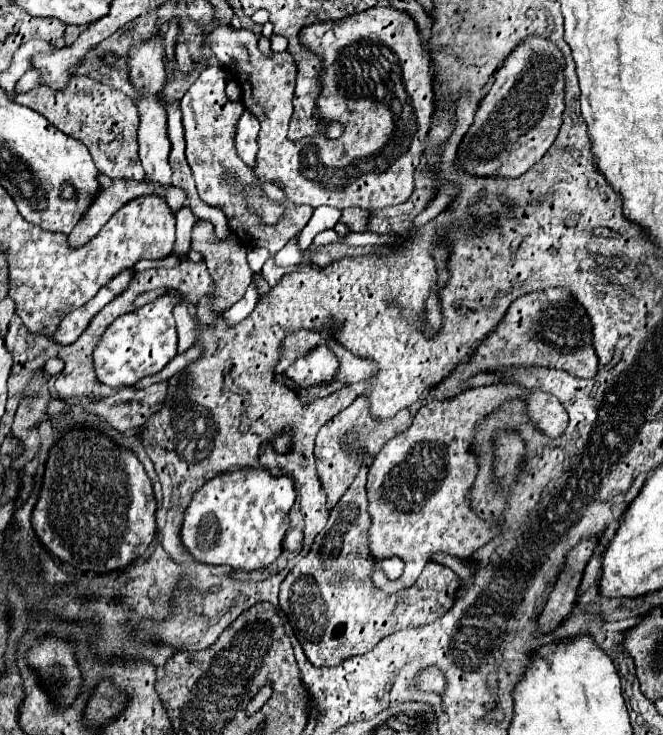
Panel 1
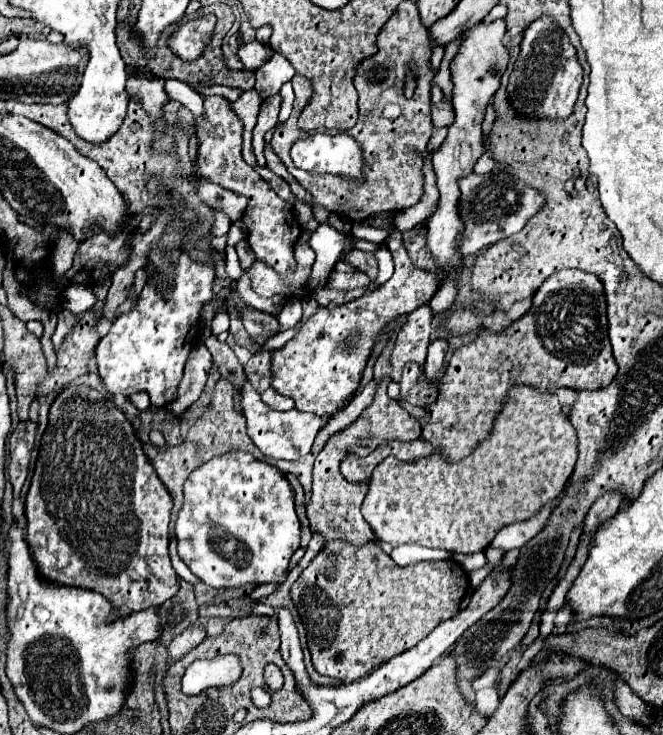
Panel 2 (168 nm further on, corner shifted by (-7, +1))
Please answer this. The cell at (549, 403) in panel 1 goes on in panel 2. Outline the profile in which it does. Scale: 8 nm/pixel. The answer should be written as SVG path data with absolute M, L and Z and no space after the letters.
M512 386L510 398L502 408L500 418L496 418L492 434L476 448L476 452L472 452L472 456L464 458L460 464L444 462L440 452L414 464L400 462L394 456L384 458L370 478L370 490L360 512L376 538L392 546L418 542L420 546L444 548L454 554L476 554L490 546L500 528L532 518L544 504L554 500L572 474L576 456L576 432L572 430L570 420L562 416L556 394L536 392L528 386Z

